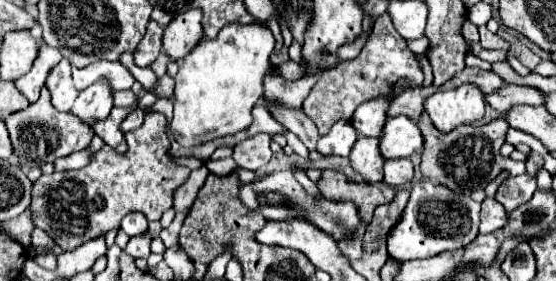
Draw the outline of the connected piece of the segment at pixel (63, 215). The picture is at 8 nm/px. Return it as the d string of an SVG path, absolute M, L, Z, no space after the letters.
M147 113L145 121L139 129L127 131L125 141L129 145L129 151L125 155L117 155L109 147L103 147L93 161L79 169L79 171L65 171L65 173L51 173L51 175L41 175L33 183L33 201L29 205L31 209L31 221L35 227L43 229L63 251L71 251L91 239L103 237L107 231L117 229L121 219L131 213L139 211L147 217L147 221L157 221L163 211L173 207L173 191L185 183L189 177L189 169L175 165L169 157L169 137L167 137L167 119L163 113Z

